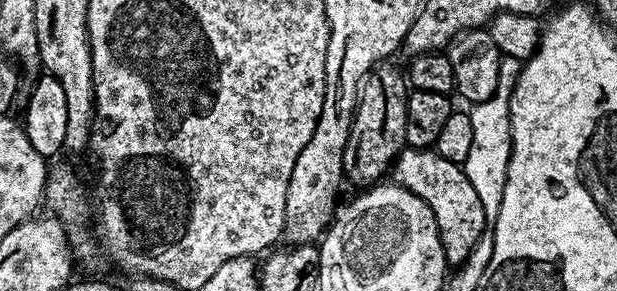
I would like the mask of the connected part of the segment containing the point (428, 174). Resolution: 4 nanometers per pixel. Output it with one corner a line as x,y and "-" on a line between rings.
404,147
393,165
393,180
405,190
420,196
429,210
433,210
448,265
465,263
474,254
483,231
488,231
489,225
485,206
481,206
481,198
477,190
473,190
473,182
469,182
462,167
430,148

